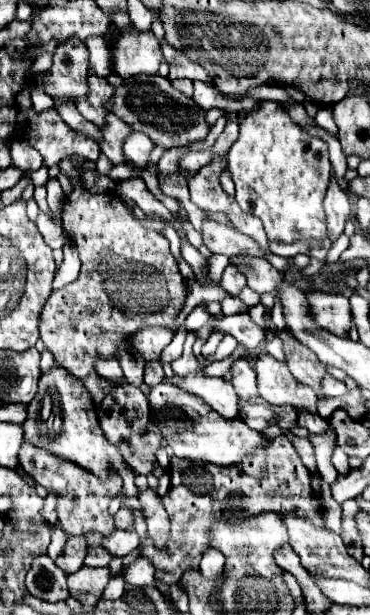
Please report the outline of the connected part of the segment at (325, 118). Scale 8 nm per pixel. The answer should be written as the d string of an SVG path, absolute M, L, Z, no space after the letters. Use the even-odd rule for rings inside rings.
M330 106L320 107L315 116L315 123L321 128L328 130L330 133L336 134L338 131L334 122L332 107Z

